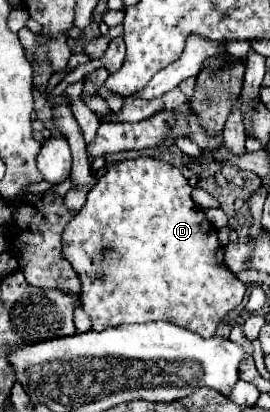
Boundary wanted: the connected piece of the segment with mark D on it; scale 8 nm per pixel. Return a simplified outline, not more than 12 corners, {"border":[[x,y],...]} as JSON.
{"border":[[114,163],[62,233],[94,331],[210,337],[246,283],[178,167]]}

